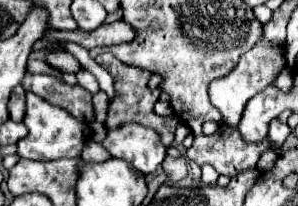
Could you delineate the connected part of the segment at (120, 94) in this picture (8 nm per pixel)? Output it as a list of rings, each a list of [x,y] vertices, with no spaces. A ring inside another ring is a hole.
[[[110,53],[98,55],[96,63],[100,67],[104,67],[114,77],[114,87],[116,87],[116,97],[112,99],[110,109],[108,109],[108,117],[106,117],[106,127],[118,127],[126,121],[134,121],[134,123],[140,123],[144,127],[150,127],[150,129],[158,131],[162,143],[168,147],[174,141],[174,131],[176,131],[176,125],[178,125],[178,117],[176,115],[160,117],[160,115],[154,113],[154,103],[158,101],[162,89],[160,89],[160,85],[156,89],[148,87],[148,81],[150,81],[152,73],[146,71],[146,69],[140,69],[140,67],[130,67],[130,65],[114,59],[114,55],[110,55]],[[144,77],[146,77],[146,85],[144,85]]]

